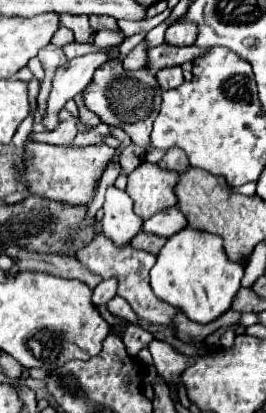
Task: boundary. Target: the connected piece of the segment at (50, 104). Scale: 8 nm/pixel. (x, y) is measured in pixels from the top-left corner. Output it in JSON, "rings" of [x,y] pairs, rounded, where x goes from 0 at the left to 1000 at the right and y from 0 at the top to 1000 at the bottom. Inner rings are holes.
{"rings":[[[338,128],[316,138],[278,138],[248,157],[211,167],[195,215],[173,245],[173,278],[158,288],[173,317],[203,317],[218,308],[218,274],[241,264],[248,245],[308,225],[368,157],[383,157],[391,148],[406,148],[398,128]]]}

